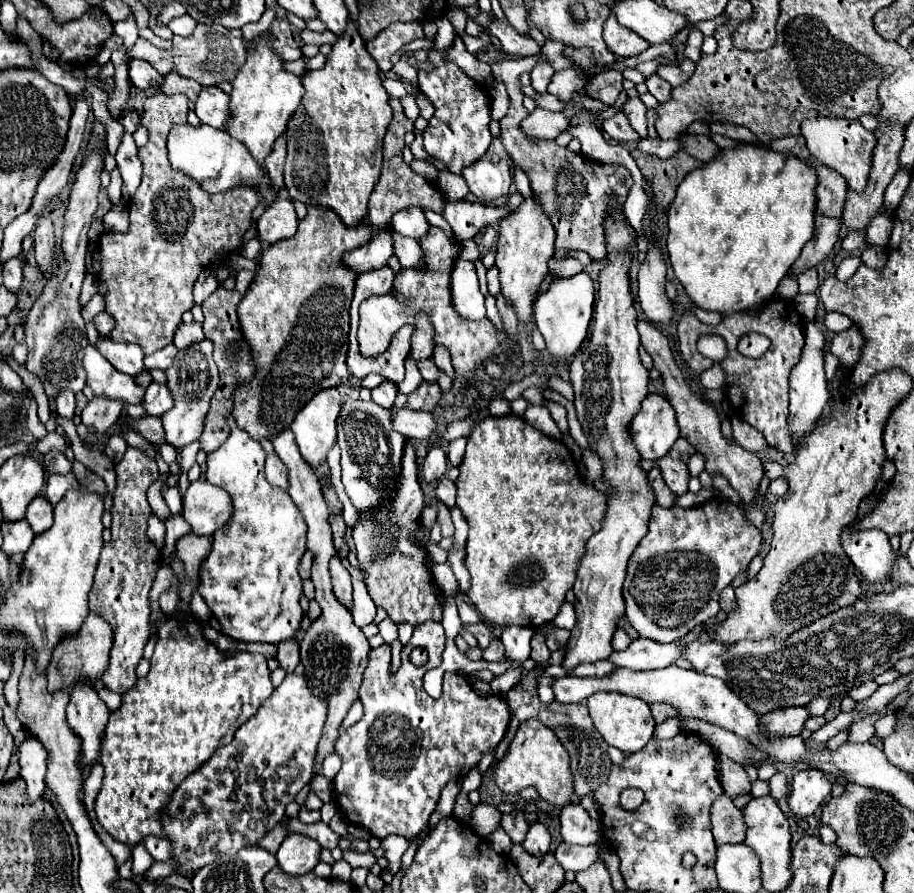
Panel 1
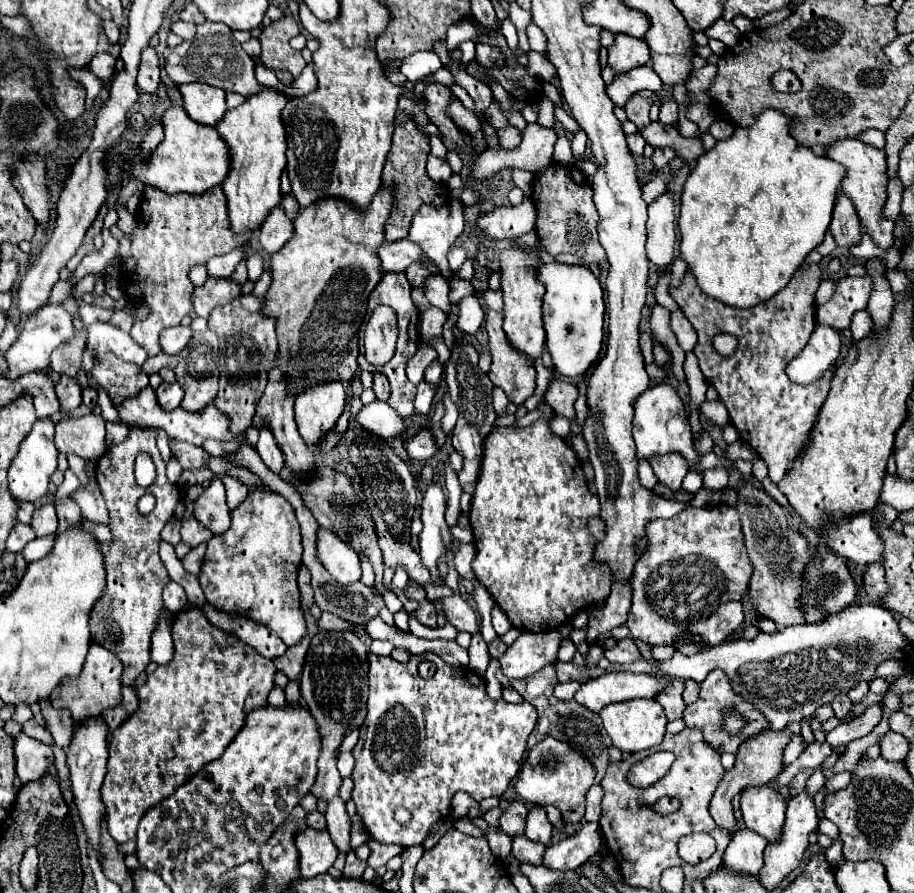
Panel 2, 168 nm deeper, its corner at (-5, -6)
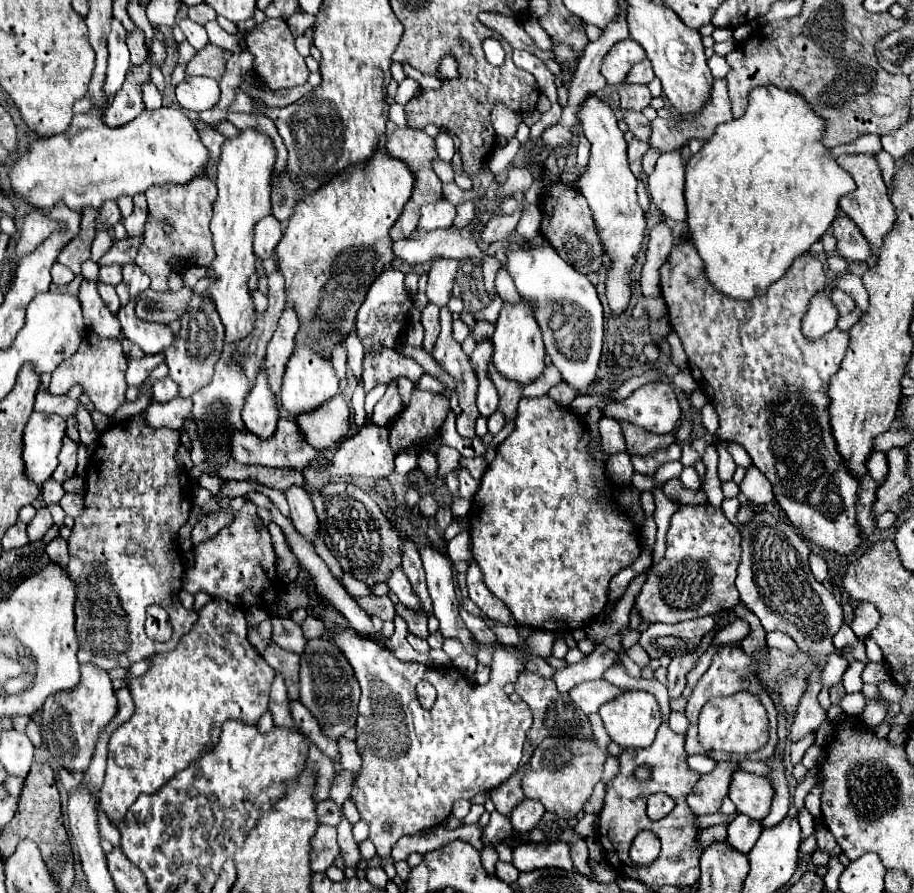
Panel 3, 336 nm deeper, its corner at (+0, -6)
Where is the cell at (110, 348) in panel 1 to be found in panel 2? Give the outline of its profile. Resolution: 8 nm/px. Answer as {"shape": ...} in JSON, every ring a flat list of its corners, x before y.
{"shape":[[96,321,88,325,88,349,94,355,104,355,112,351,124,361,142,365,146,361,146,351,130,337,130,333,118,329,108,321]]}

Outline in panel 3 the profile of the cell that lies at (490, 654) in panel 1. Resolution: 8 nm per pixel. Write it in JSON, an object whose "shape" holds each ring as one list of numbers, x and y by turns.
{"shape":[[461,609,461,617,463,617,467,629,473,633,473,637,475,637,479,643,485,643,485,645,495,645,495,643,497,643,495,633,487,627,487,623,485,623,481,617,471,615,471,613,465,611,465,609]]}

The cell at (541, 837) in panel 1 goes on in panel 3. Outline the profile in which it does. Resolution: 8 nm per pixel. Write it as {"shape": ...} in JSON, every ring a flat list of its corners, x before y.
{"shape":[[525,799,523,803,517,805,517,809,513,809,511,813,511,823,513,823,513,829,517,833,527,833,531,829,535,829,537,821,543,817,545,813,545,807,537,801,531,801,531,799]]}

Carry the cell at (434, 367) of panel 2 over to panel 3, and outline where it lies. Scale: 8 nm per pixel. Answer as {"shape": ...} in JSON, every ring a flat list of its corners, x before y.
{"shape":[[427,305,421,315,421,325,425,329,425,339,423,339,423,349,431,355,435,339,439,335,439,307,437,305]]}

